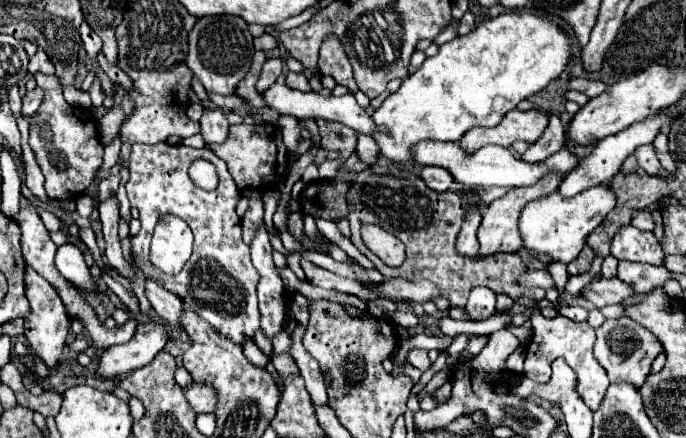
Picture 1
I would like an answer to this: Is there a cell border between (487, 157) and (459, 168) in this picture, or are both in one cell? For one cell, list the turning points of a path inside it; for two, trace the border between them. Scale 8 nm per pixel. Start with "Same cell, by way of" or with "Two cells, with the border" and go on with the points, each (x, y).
Same cell, by way of (472, 162)

